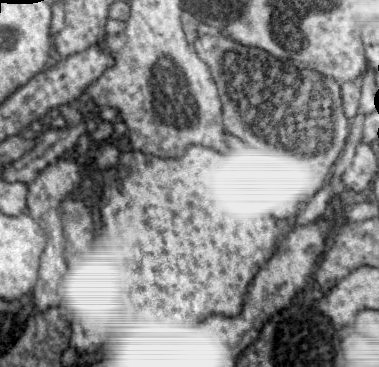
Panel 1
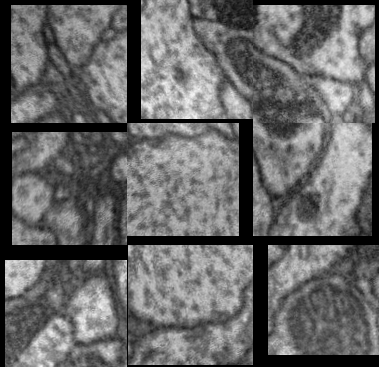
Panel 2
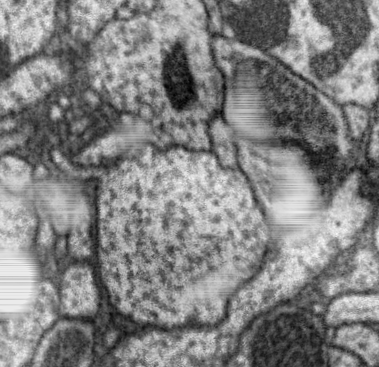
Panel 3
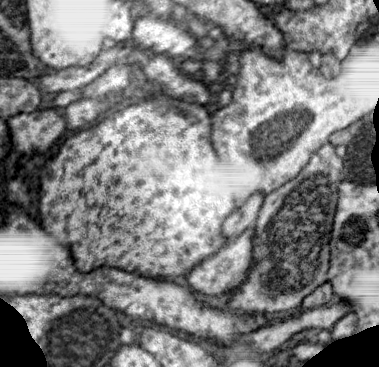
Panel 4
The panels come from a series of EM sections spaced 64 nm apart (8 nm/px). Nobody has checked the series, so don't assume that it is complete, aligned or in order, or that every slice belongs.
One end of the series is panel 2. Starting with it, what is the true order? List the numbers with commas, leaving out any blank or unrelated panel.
2, 3, 4, 1

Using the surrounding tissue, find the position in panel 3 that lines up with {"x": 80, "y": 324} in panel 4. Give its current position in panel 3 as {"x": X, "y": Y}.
{"x": 271, "y": 347}

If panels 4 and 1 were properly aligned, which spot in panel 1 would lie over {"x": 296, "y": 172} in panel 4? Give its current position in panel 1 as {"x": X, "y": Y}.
{"x": 211, "y": 78}

